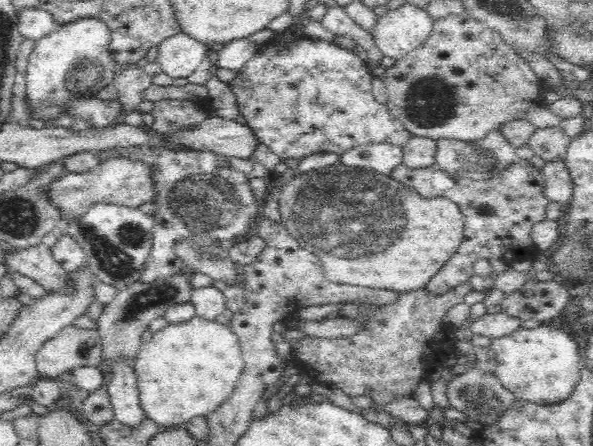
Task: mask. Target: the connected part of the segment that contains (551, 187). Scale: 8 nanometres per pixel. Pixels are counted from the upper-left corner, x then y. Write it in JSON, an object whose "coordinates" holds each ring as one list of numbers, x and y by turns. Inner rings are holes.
{"coordinates":[[548,161,540,170,544,174,545,197,552,202,567,204,573,197,573,183,565,161]]}

